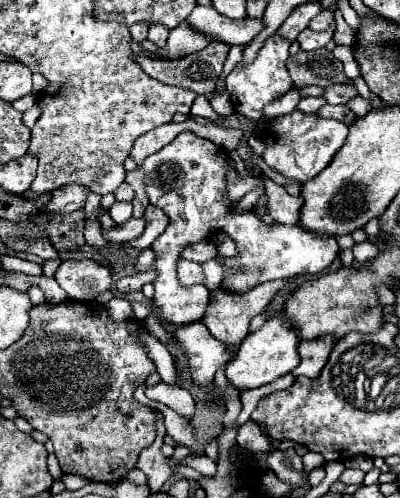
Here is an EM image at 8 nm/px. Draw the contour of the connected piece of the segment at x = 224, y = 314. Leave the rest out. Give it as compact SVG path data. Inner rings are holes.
M274 279L268 283L262 283L258 287L254 287L252 291L244 293L244 295L234 295L234 293L226 293L222 289L216 289L210 297L210 305L202 317L202 323L208 327L208 331L212 331L212 335L216 339L220 339L226 345L240 345L242 339L248 335L248 325L250 319L256 317L272 299L278 291L286 291L286 287L292 283L292 279Z

